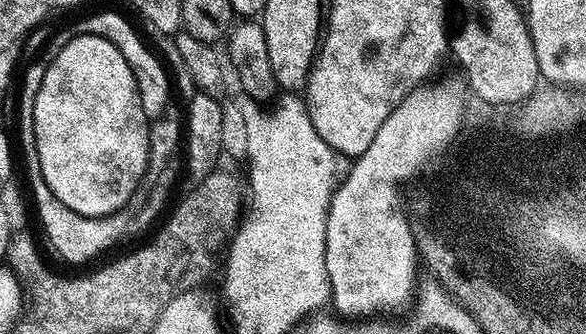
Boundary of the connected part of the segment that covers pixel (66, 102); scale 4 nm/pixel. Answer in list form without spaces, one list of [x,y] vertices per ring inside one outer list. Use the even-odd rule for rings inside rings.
[[[77,34],[71,37],[68,45],[64,45],[64,49],[60,49],[60,53],[56,53],[56,57],[48,65],[48,69],[44,73],[44,81],[36,93],[36,101],[30,116],[34,122],[36,153],[40,153],[40,169],[44,173],[44,181],[48,181],[48,189],[52,189],[52,193],[56,193],[56,197],[60,197],[60,201],[64,201],[64,205],[68,205],[68,209],[81,215],[113,215],[121,212],[121,207],[130,198],[132,200],[135,198],[138,184],[141,183],[150,160],[151,120],[144,113],[144,108],[140,106],[140,93],[136,85],[136,77],[132,73],[128,61],[124,61],[124,53],[120,53],[120,49],[116,49],[116,45],[112,45],[112,41],[95,35]]]

